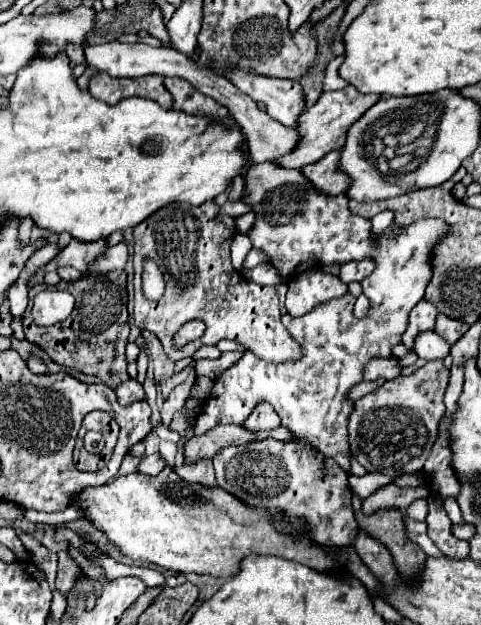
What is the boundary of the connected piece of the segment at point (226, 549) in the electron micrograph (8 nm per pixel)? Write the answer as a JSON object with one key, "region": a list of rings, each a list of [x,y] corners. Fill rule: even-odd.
{"region":[[[164,467],[156,477],[132,473],[132,475],[118,477],[112,483],[106,483],[100,487],[88,487],[84,489],[84,493],[80,493],[80,497],[76,497],[76,501],[72,501],[72,507],[80,511],[80,519],[88,519],[98,531],[102,531],[108,543],[116,547],[124,557],[130,557],[132,561],[156,563],[164,569],[172,569],[180,573],[204,573],[212,577],[232,577],[234,573],[238,573],[240,561],[250,553],[282,557],[288,561],[308,565],[316,571],[340,567],[312,541],[292,539],[288,535],[278,533],[270,523],[278,515],[276,511],[250,509],[242,505],[242,501],[238,501],[234,495],[230,495],[228,491],[220,487],[206,489],[202,485],[192,485],[180,479],[170,467]]]}

